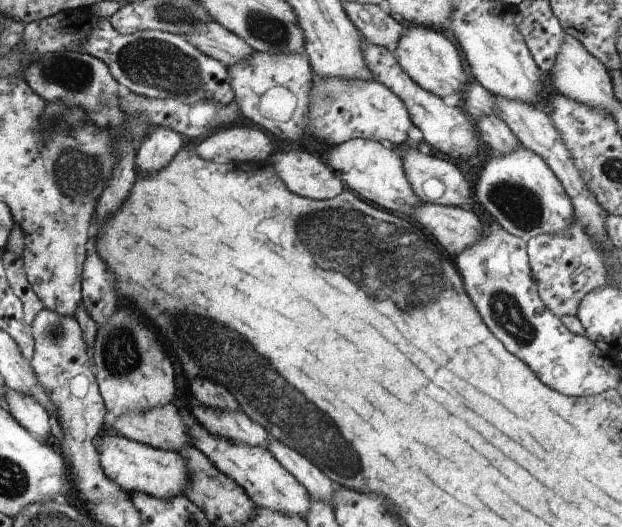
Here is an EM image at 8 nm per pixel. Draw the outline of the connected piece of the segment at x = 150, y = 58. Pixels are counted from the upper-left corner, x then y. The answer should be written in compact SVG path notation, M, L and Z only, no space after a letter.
M102 18L80 45L81 51L104 61L118 84L148 98L178 98L193 106L200 101L216 101L229 105L235 101L230 70L188 43L184 36L159 30L116 31L109 18Z

